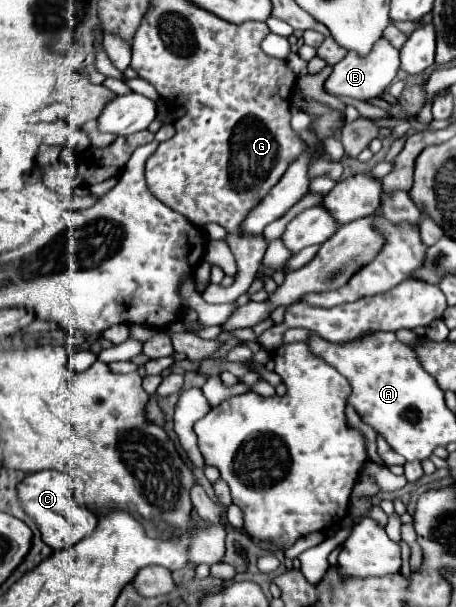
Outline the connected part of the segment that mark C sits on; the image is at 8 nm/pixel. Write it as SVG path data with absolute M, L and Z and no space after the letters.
M41 470L41 472L27 474L17 486L17 496L27 516L33 518L35 524L39 526L43 542L53 550L71 548L73 544L77 544L77 540L89 534L97 524L97 514L91 512L89 508L81 508L75 502L71 492L71 478L65 476L63 472Z

